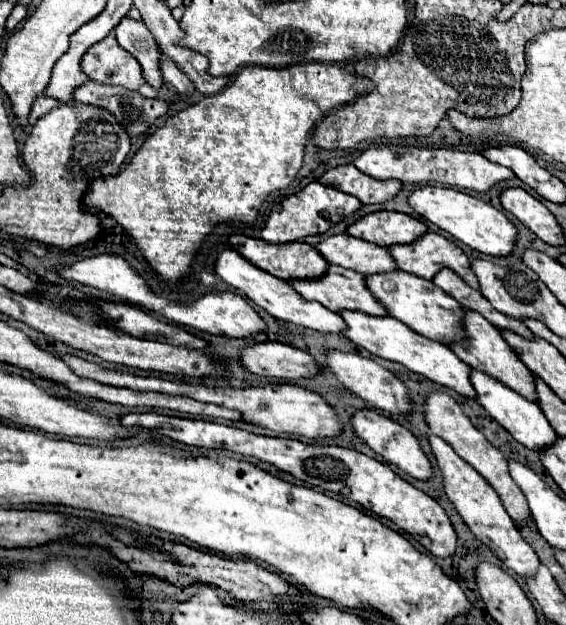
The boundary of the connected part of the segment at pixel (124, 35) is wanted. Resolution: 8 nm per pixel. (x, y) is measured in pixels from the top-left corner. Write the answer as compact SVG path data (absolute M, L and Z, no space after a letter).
M125 16L115 28L115 34L117 34L119 46L125 48L129 54L133 54L141 64L145 82L155 90L159 90L163 84L163 74L159 64L159 58L163 56L163 52L159 44L155 44L153 34L149 32L149 26L143 20Z

